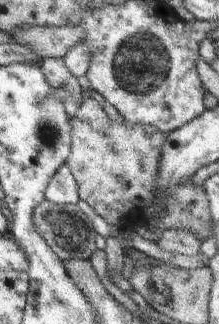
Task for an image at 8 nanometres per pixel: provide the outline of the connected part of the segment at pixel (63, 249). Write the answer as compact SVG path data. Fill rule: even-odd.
M44 199L34 210L34 224L36 224L40 236L46 240L48 246L52 248L63 263L68 262L68 260L87 260L96 250L98 232L92 224L92 220L72 206L60 206Z

